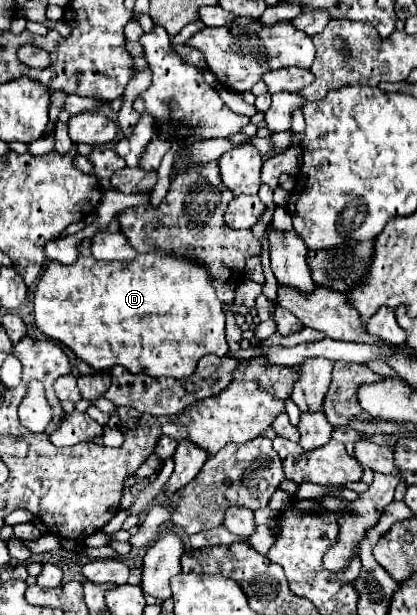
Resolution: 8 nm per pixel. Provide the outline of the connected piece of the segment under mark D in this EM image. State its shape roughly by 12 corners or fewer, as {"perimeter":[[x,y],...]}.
{"perimeter":[[53,261],[39,331],[95,371],[183,379],[229,353],[207,269]]}

